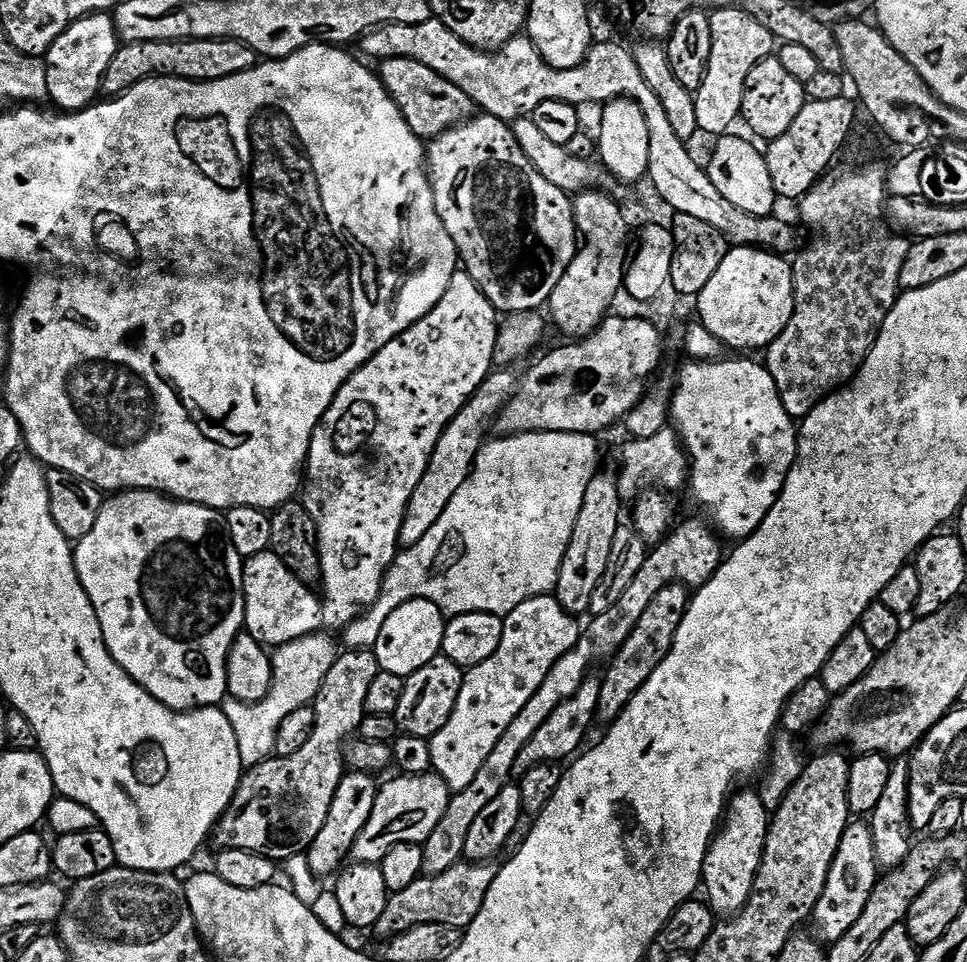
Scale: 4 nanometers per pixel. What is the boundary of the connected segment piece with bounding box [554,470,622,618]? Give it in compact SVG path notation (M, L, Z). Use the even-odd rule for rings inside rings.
M604 470L597 471L596 476L593 477L592 481L588 486L586 486L586 494L582 498L582 508L578 510L578 520L574 522L574 532L570 534L570 544L566 546L566 552L562 558L562 564L558 570L558 582L556 583L556 591L554 593L556 600L562 606L562 610L566 610L571 614L571 616L580 618L583 617L583 612L587 613L592 606L592 595L598 582L602 580L602 574L606 572L606 562L610 560L610 545L614 542L614 534L618 529L622 527L622 520L620 520L620 503L622 503L622 497L620 494L620 482L615 475L612 476Z

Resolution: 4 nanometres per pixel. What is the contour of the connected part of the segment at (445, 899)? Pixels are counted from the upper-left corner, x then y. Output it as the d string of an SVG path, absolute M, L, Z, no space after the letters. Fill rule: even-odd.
M461 862L450 866L450 870L437 876L421 875L419 880L406 886L406 890L398 890L389 895L386 910L382 910L382 916L378 918L375 931L381 932L384 938L391 938L398 932L405 932L423 924L449 924L452 928L461 930L468 928L474 922L478 910L482 910L482 902L494 882L497 871L497 865L492 862Z

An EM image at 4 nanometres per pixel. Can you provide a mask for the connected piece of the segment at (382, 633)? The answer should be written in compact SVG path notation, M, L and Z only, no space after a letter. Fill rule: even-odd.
M411 600L398 606L394 614L384 616L380 622L378 642L374 649L380 671L407 678L422 670L426 662L441 655L445 623L444 611L429 600Z

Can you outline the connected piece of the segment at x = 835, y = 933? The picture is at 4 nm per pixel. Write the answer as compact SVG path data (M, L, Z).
M864 822L849 823L847 830L838 842L834 860L828 871L826 884L822 890L822 898L818 906L812 911L811 919L816 920L815 935L825 945L830 946L854 926L866 902L870 902L870 894L876 889L878 879L878 865L874 854L874 842L871 827Z

